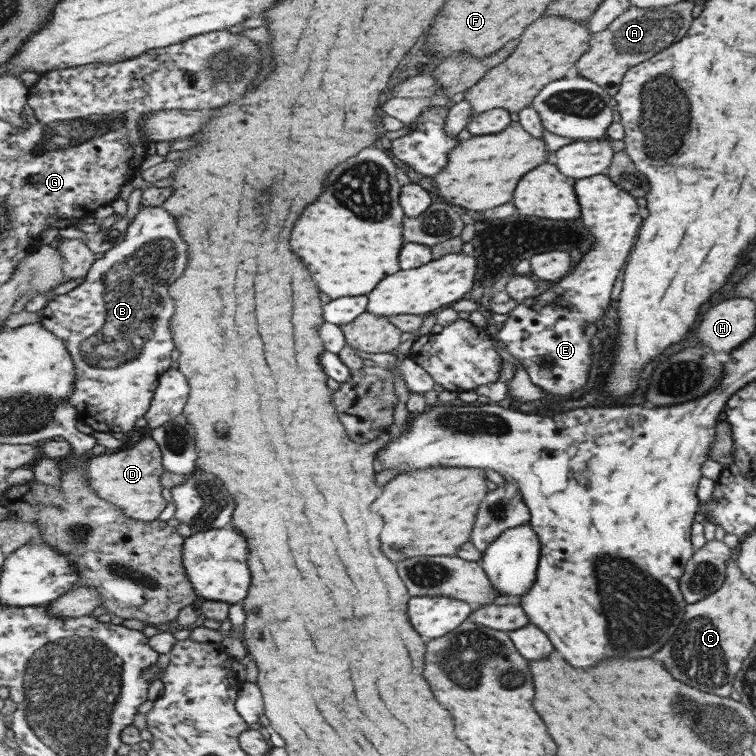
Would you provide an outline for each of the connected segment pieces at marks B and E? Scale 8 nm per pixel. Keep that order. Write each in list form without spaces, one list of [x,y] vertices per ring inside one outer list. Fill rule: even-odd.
[[[139,205],[138,209],[126,240],[97,259],[85,280],[71,292],[54,298],[41,316],[45,328],[65,340],[72,353],[77,380],[71,404],[77,408],[79,420],[99,432],[131,432],[137,420],[149,412],[160,376],[173,366],[171,354],[175,352],[175,342],[171,318],[175,302],[169,296],[169,286],[185,272],[189,252],[175,218],[165,208]]]
[[[605,174],[576,179],[576,191],[581,204],[581,224],[593,236],[593,246],[583,255],[577,256],[574,268],[567,276],[554,282],[540,295],[529,297],[515,306],[508,313],[509,316],[503,322],[501,330],[497,330],[496,325],[488,328],[491,336],[499,337],[506,350],[525,366],[533,384],[547,392],[542,398],[545,404],[557,404],[565,398],[571,398],[587,382],[587,374],[591,370],[591,346],[585,340],[585,326],[599,325],[600,319],[603,318],[603,312],[607,310],[611,300],[613,282],[623,266],[625,256],[631,251],[639,224],[642,224],[639,206],[635,204],[633,195],[625,194],[625,190],[613,184]]]

